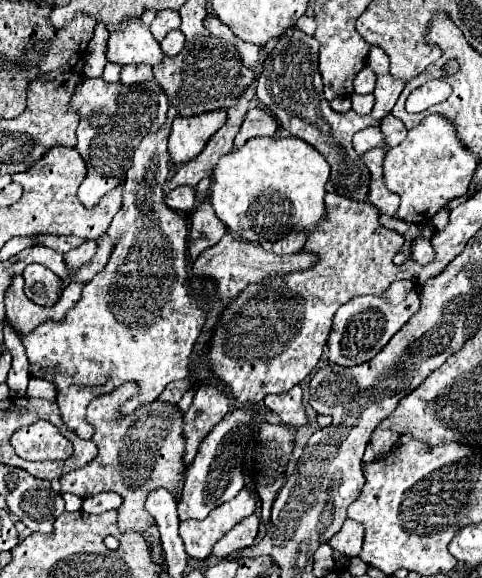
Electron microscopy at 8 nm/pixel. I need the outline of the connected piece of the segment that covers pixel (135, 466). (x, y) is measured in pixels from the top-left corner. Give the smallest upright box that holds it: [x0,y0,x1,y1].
[59,382,184,532]

